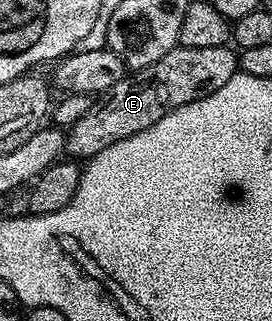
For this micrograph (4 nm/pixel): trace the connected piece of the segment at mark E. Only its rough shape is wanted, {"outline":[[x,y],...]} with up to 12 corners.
{"outline":[[177,46],[93,99],[67,129],[87,162],[214,94],[231,47]]}

